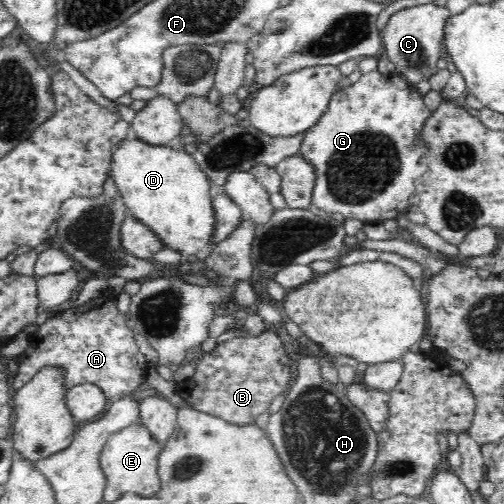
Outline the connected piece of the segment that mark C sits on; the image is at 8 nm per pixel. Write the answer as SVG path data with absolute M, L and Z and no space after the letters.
M433 2L416 4L416 6L396 10L388 18L388 24L379 31L383 55L394 64L395 72L415 88L418 82L422 82L422 80L428 82L440 70L437 63L441 59L440 53L442 53L442 28L446 18L450 15L451 12L446 6L438 6Z

